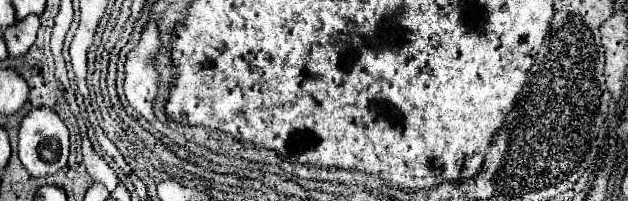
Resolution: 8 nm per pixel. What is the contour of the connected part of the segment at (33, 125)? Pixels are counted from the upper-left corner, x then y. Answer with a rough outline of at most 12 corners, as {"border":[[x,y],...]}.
{"border":[[48,107],[30,111],[18,155],[32,177],[58,173],[68,129]]}

